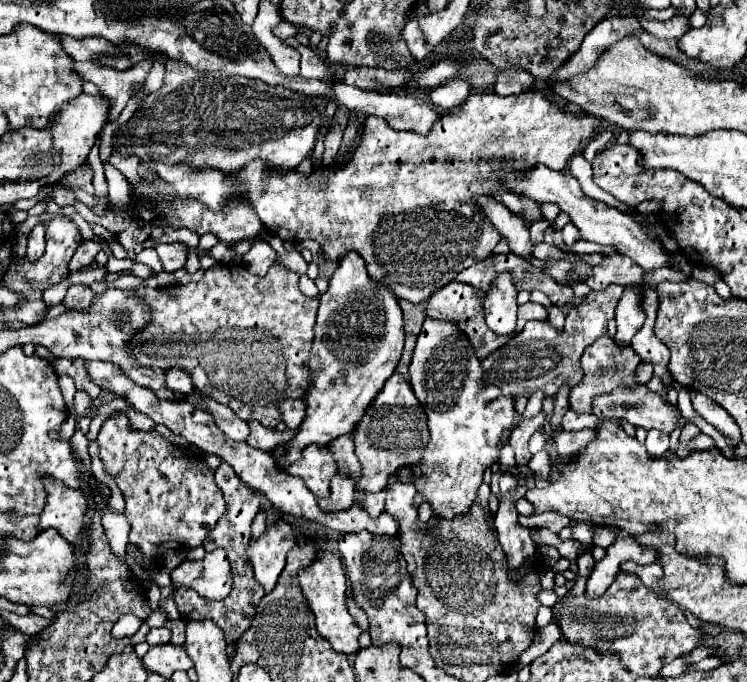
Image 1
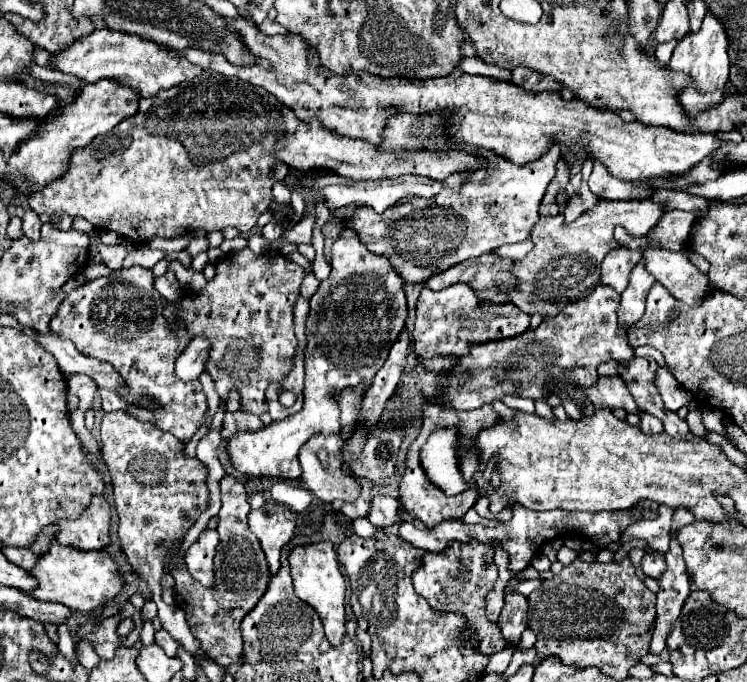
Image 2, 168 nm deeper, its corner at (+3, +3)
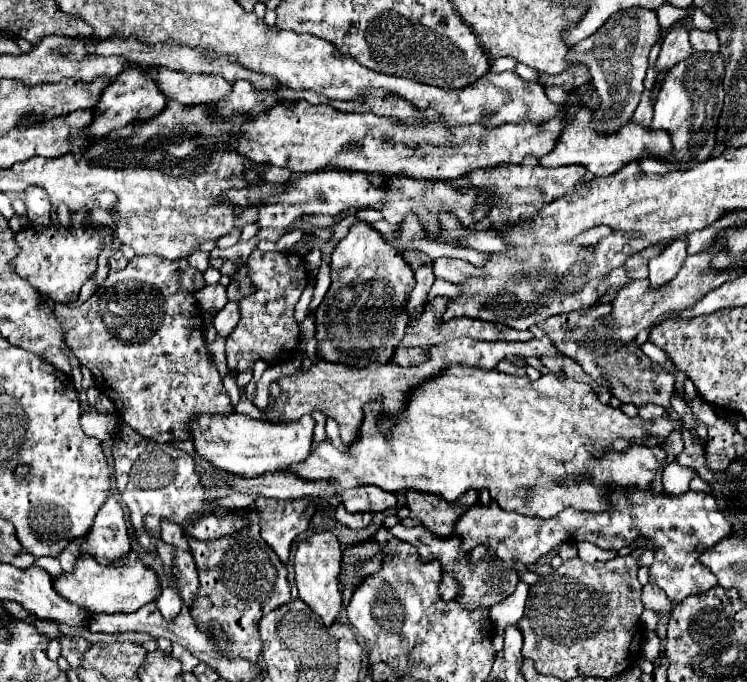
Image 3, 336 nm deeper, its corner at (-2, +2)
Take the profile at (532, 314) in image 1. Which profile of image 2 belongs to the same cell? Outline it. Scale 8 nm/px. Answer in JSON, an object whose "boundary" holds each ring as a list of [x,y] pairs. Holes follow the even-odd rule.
{"boundary":[[[454,284],[444,290],[422,288],[422,294],[416,304],[416,320],[412,334],[416,342],[416,354],[422,358],[446,356],[446,354],[464,356],[472,346],[492,342],[482,338],[494,338],[494,340],[512,338],[528,330],[528,324],[530,324],[530,316],[512,302],[506,304],[482,302],[478,300],[478,296],[470,286]]]}

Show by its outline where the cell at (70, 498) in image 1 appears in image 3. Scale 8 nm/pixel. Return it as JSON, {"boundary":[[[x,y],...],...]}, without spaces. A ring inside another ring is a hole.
{"boundary":[[[113,495],[99,509],[93,527],[81,545],[81,551],[97,559],[101,565],[125,563],[131,551],[131,541],[123,507]]]}

